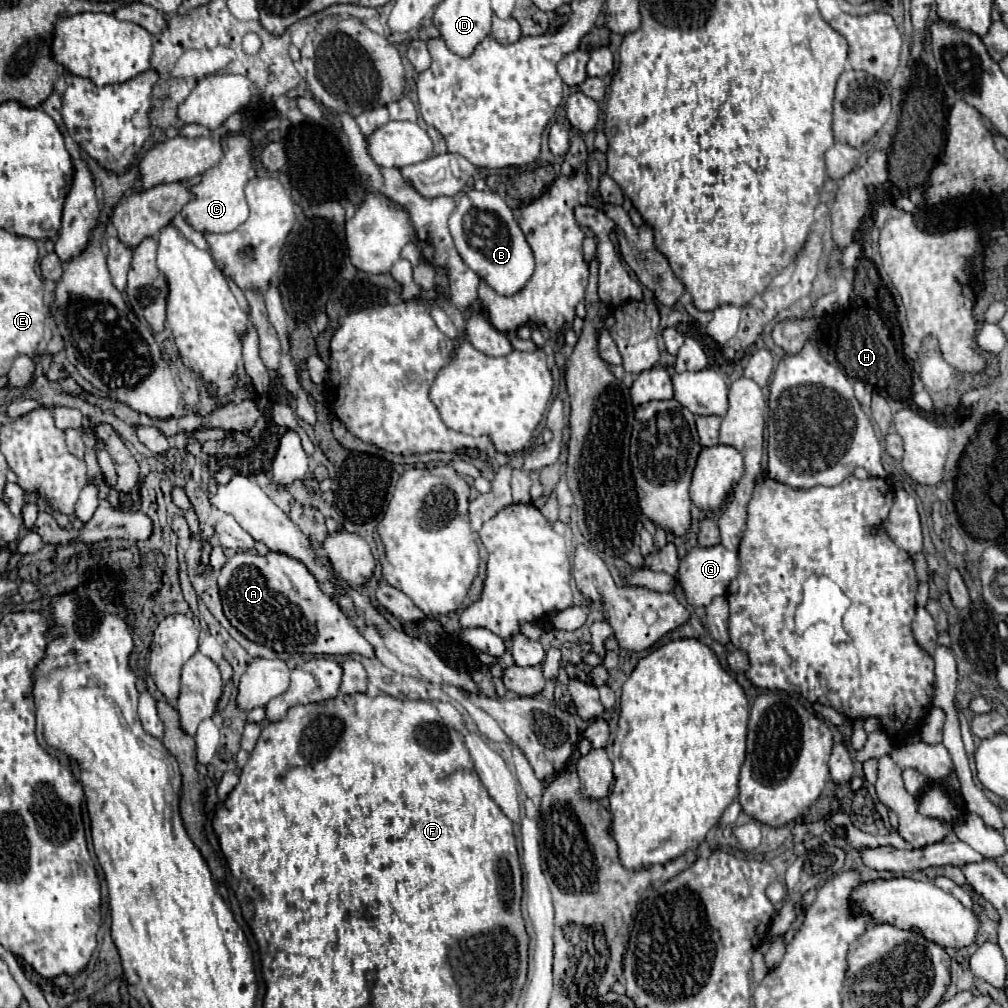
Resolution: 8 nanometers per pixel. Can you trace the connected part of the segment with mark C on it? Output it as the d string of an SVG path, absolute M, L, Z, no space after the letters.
M247 136L235 138L231 146L227 146L227 154L223 154L219 166L213 166L211 170L203 172L201 182L193 186L195 200L191 200L183 210L181 216L199 232L231 232L237 226L241 226L247 220L249 208L243 194L245 184L255 178L255 170L249 156L251 140Z

